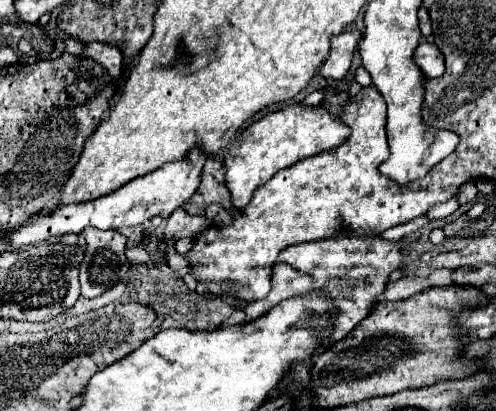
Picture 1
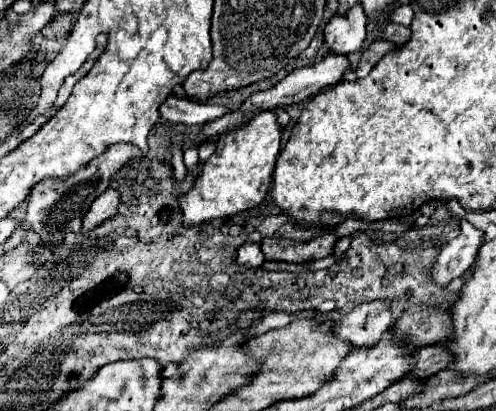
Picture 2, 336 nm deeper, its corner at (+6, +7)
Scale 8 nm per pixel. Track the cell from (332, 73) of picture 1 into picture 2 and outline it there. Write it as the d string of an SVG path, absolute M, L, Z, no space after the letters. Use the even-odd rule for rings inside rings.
M356 5L346 13L346 17L334 15L330 19L324 29L324 41L338 55L360 51L366 37L366 23L368 19L364 17L364 11L360 9L360 5Z

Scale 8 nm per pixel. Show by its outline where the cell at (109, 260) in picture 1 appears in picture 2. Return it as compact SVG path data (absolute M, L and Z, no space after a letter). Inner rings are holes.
M106 189L88 209L88 213L84 215L84 225L82 225L82 233L92 231L94 227L98 227L100 223L112 219L118 213L118 191L114 189Z

